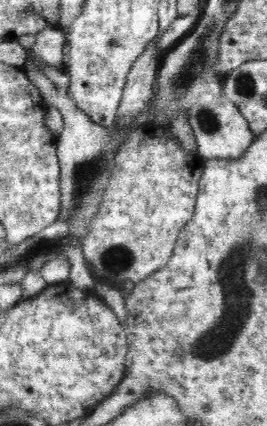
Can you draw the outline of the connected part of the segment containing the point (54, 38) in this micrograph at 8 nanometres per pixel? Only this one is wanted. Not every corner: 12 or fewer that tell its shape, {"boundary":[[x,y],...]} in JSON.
{"boundary":[[50,26],[36,34],[35,66],[44,62],[64,71],[64,33]]}

